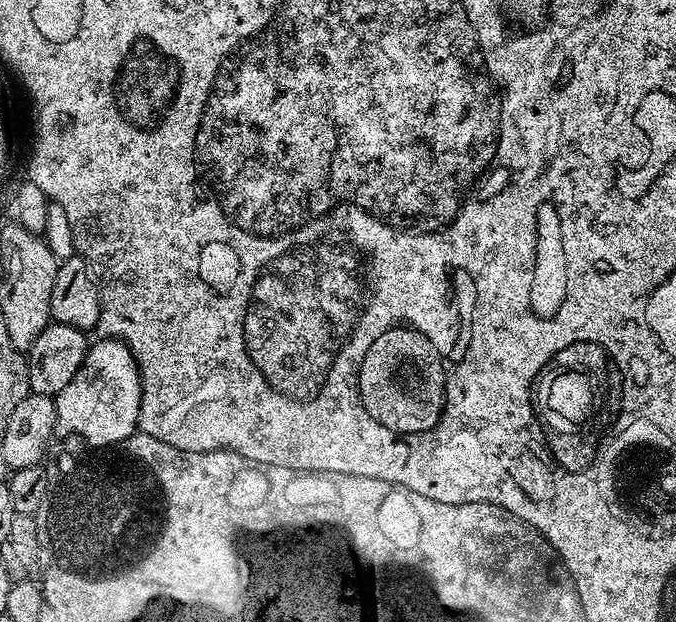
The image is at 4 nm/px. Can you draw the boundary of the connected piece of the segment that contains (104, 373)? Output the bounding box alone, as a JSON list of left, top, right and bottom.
[54,338,140,449]

